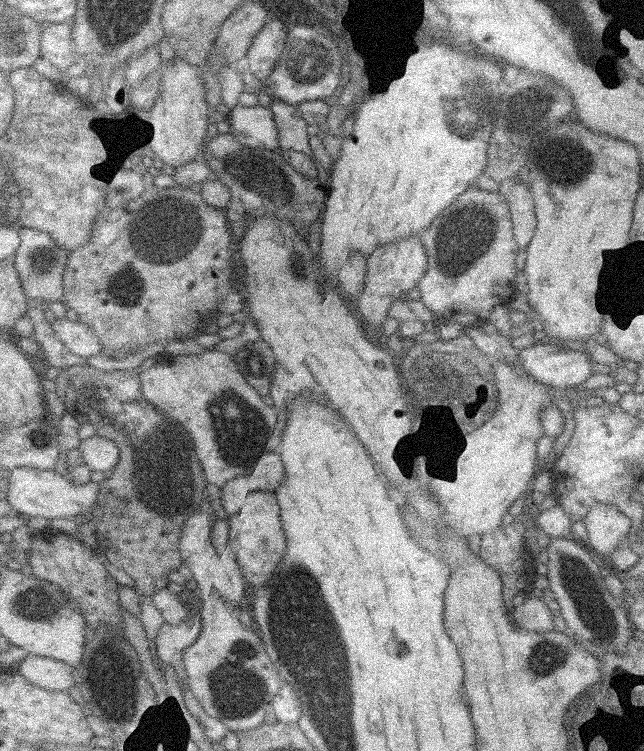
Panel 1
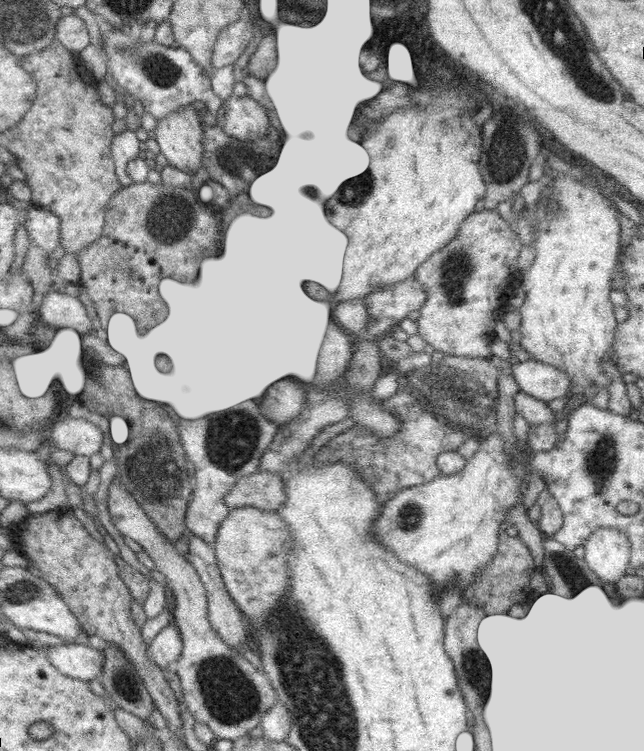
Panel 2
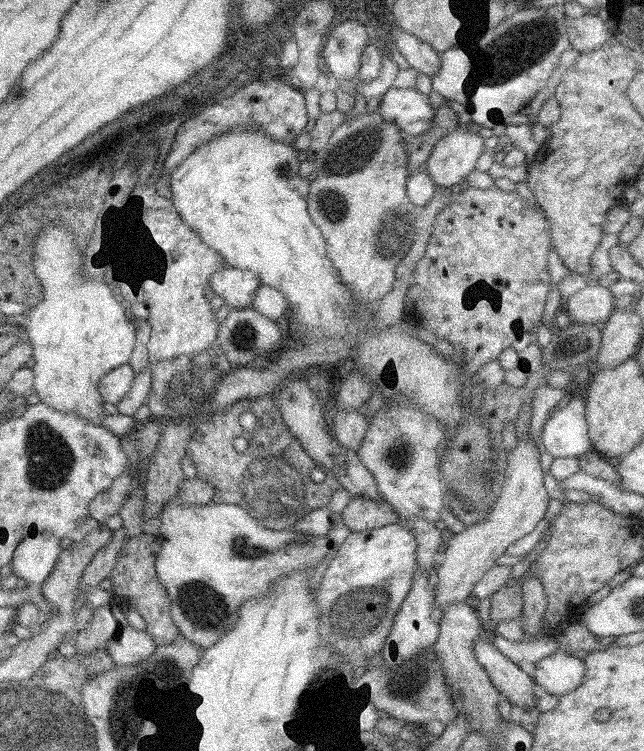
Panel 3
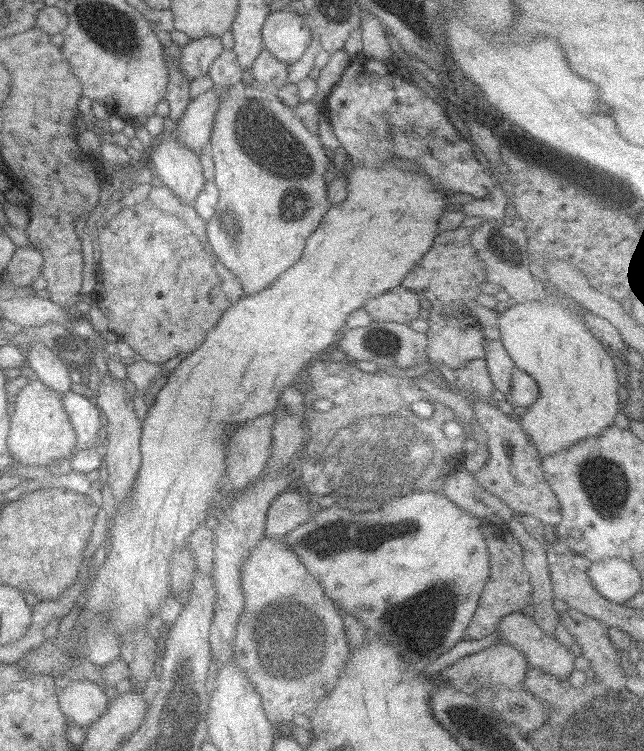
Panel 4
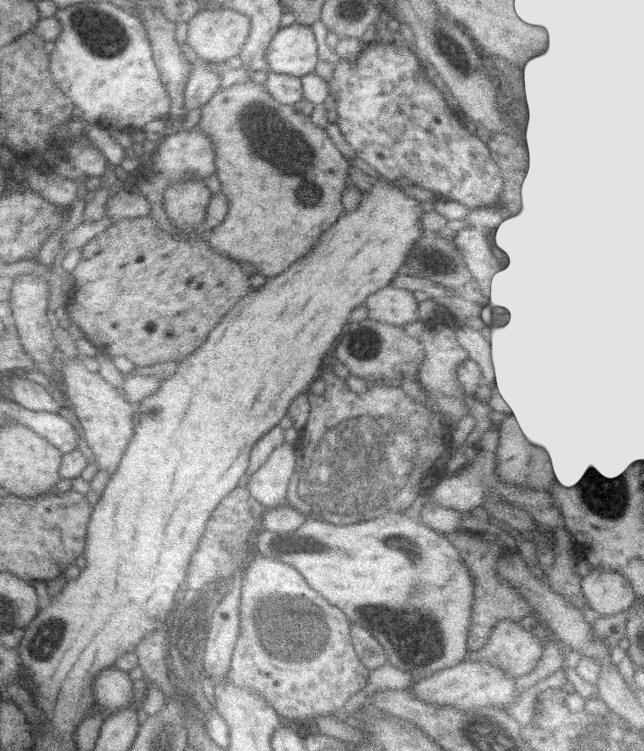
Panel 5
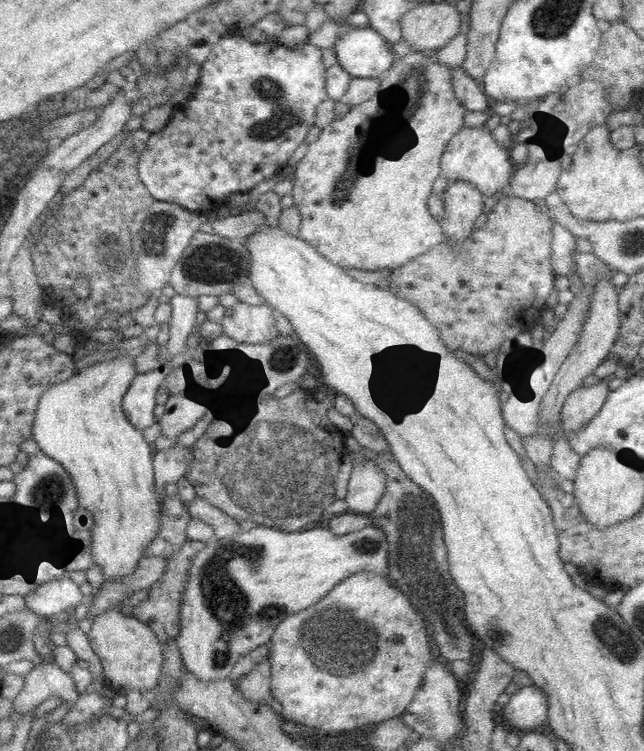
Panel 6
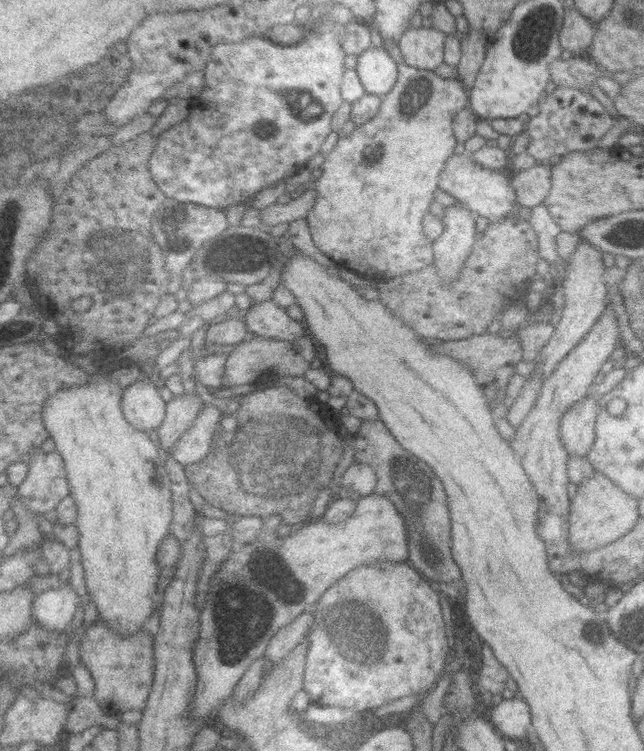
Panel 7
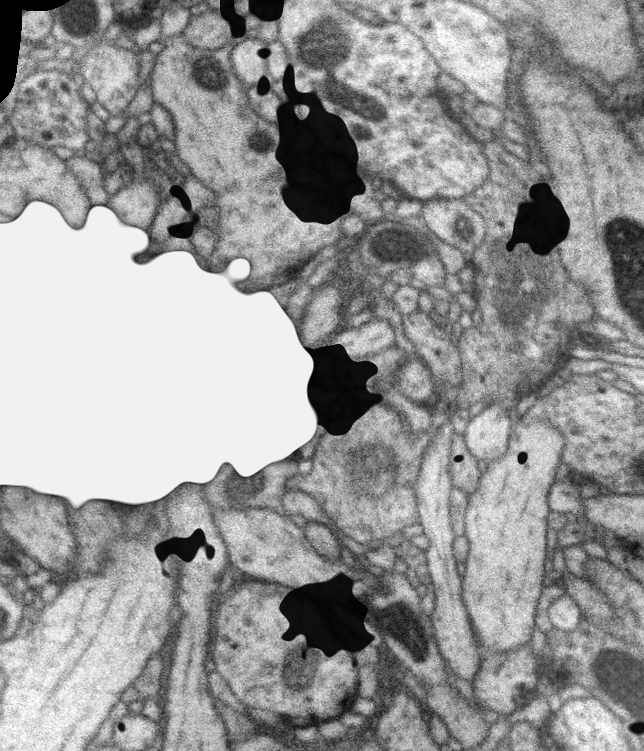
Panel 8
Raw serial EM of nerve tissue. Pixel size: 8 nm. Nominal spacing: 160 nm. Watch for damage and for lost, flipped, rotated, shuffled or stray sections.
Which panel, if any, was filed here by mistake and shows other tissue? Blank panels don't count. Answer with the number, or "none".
none

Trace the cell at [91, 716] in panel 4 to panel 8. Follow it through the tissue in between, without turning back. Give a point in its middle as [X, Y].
[135, 732]

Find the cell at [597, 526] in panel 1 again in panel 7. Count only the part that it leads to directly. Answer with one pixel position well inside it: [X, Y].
[56, 609]

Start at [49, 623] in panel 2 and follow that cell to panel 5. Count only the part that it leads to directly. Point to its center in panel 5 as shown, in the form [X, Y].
[5, 603]

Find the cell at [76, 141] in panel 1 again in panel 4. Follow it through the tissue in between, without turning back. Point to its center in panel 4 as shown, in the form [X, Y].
[37, 135]

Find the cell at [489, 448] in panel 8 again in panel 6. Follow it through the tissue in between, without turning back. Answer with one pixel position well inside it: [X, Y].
[138, 404]

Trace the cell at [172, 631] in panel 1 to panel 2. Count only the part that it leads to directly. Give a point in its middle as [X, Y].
[167, 648]

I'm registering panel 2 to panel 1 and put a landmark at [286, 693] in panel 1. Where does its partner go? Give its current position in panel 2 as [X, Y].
[277, 702]

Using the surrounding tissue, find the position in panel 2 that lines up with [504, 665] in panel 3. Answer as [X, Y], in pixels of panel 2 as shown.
[140, 667]

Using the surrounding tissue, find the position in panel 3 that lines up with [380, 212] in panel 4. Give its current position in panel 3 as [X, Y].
[252, 198]

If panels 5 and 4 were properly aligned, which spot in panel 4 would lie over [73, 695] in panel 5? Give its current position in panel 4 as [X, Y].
[51, 719]

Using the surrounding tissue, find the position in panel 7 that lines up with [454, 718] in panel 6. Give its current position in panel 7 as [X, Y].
[461, 709]

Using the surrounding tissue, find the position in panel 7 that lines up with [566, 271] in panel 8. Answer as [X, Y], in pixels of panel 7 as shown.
[66, 250]

